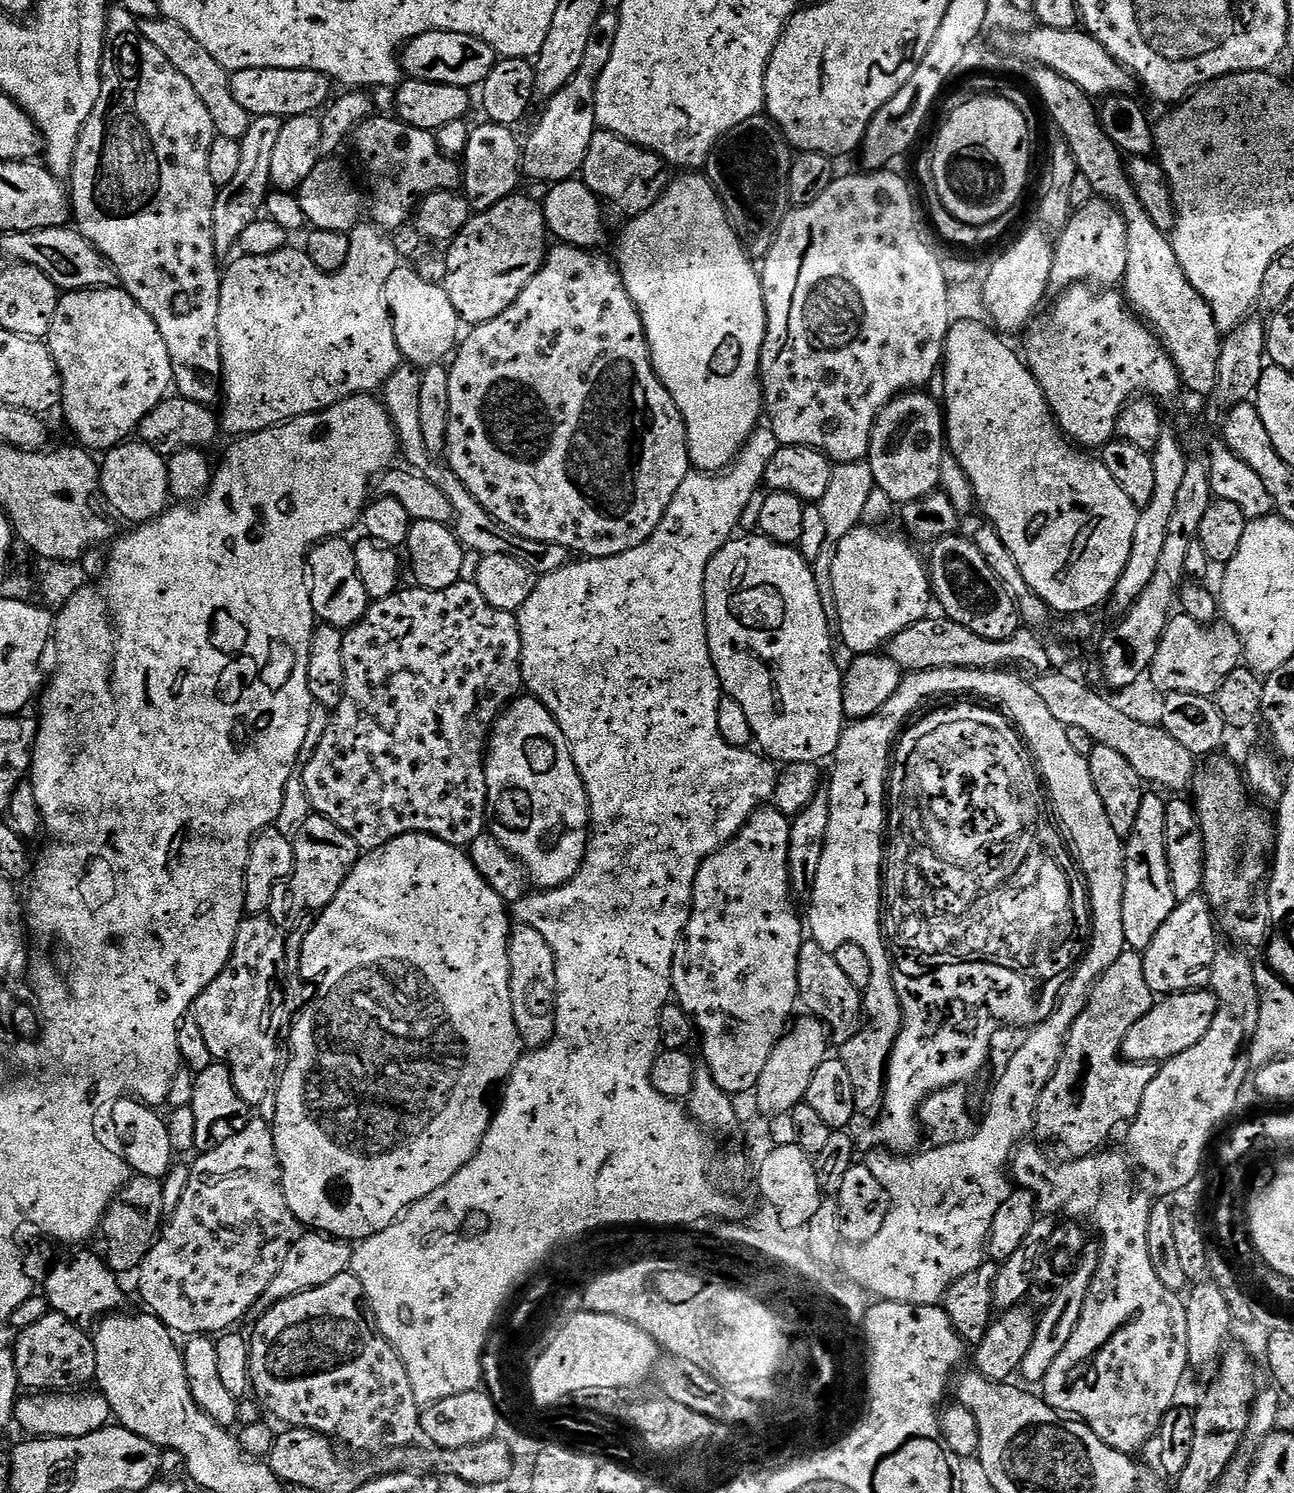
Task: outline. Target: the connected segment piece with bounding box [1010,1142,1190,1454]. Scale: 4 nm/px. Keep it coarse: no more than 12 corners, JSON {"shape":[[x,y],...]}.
{"shape":[[1021,1143],[1041,1213],[1089,1216],[1100,1261],[1042,1398],[1136,1454],[1190,1368],[1158,1282],[1153,1197],[1123,1151]]}

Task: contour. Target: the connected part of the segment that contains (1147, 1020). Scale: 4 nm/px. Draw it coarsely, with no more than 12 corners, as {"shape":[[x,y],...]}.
{"shape":[[1210,990],[1157,999],[1120,1051],[1159,1065],[1198,1046],[1215,1013]]}

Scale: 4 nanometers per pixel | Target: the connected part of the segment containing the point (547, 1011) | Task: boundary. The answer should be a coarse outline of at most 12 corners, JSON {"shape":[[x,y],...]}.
{"shape":[[515,923],[508,953],[520,1043],[556,1031],[556,959],[535,928]]}

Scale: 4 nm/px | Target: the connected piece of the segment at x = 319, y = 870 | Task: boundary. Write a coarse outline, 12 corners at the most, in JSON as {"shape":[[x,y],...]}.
{"shape":[[309,814],[291,837],[288,893],[267,915],[291,930],[342,890],[362,850]]}

